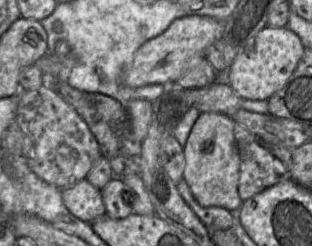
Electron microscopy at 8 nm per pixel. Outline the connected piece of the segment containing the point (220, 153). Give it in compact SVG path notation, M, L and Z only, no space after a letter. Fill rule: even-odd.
M202 113L195 122L184 147L185 169L183 180L202 207L221 207L230 212L240 208L238 193L239 153L230 116L221 113Z

